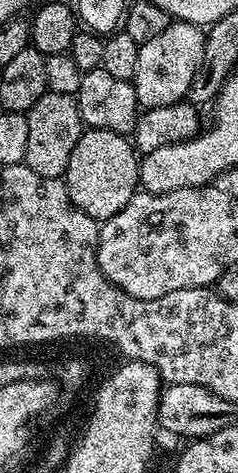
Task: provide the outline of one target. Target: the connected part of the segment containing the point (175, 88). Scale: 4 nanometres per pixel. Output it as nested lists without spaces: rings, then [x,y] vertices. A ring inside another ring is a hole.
[[[173,19],[167,31],[140,45],[139,64],[135,67],[132,82],[137,92],[137,102],[141,106],[145,109],[167,107],[188,98],[191,79],[195,79],[195,71],[199,71],[203,63],[205,34],[206,30],[202,26]]]

